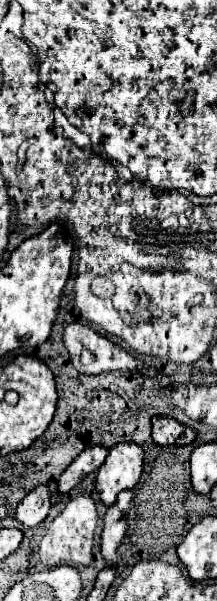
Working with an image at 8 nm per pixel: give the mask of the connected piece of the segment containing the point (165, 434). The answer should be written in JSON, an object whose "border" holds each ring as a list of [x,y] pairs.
{"border":[[[164,416],[154,418],[154,428],[152,428],[152,440],[160,446],[168,444],[190,444],[196,438],[196,430],[186,428],[184,424],[176,420],[164,420]]]}

